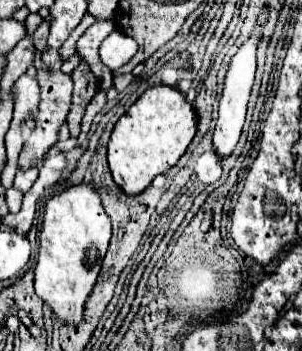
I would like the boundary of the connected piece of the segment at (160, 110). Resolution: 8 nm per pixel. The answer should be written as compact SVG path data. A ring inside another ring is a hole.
M171 85L149 87L117 121L109 139L109 169L115 183L129 195L147 189L155 175L171 169L197 133L197 111L187 97Z

